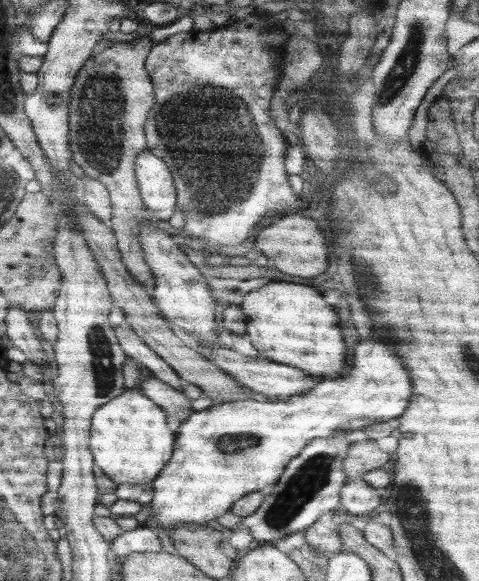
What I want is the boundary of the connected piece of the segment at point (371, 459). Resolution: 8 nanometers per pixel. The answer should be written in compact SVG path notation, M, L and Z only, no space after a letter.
M366 438L366 441L353 442L342 462L344 475L348 481L361 478L364 473L382 467L388 459L390 455L380 450L374 440Z

